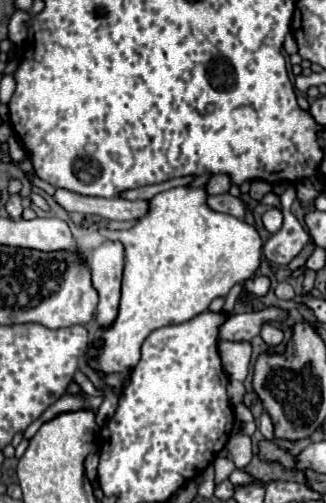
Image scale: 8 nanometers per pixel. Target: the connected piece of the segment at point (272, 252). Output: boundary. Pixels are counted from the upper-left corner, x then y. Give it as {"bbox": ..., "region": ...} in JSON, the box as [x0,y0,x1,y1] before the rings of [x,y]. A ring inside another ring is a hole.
{"bbox":[263,186,309,266],"region":[[[288,186],[280,196],[283,226],[279,232],[275,232],[267,244],[263,246],[263,254],[271,264],[285,266],[291,262],[293,256],[301,252],[301,248],[309,242],[309,234],[303,230],[299,220],[291,214],[291,205],[296,199],[297,191],[294,186]]]}

